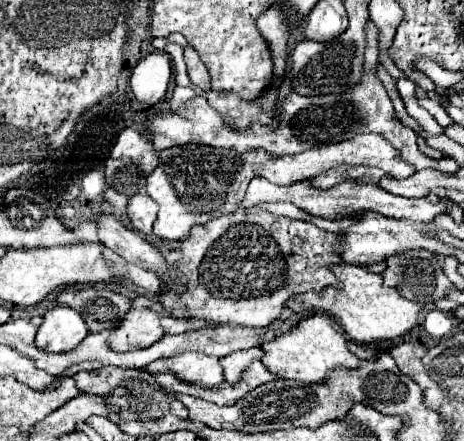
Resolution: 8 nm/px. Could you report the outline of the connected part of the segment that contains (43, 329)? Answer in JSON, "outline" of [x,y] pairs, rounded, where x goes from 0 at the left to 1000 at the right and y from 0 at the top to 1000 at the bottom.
{"outline":[[[140,694],[101,703],[80,748],[80,789],[97,798],[149,798],[188,762],[179,721]]]}

